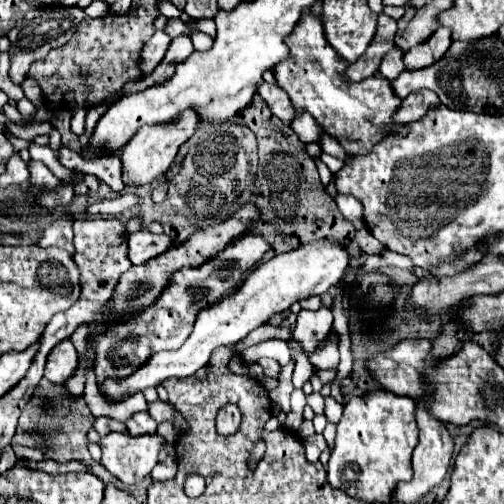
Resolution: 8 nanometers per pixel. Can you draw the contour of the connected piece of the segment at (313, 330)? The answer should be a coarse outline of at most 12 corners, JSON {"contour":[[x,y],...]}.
{"contour":[[327,306],[301,310],[293,340],[311,354],[329,336]]}

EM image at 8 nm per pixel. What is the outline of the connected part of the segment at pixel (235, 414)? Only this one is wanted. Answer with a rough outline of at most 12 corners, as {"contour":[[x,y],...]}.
{"contour":[[225,406],[217,414],[217,430],[223,436],[237,432],[241,412]]}

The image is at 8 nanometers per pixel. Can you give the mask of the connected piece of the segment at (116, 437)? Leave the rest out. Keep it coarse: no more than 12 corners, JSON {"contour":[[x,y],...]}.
{"contour":[[111,432],[101,438],[101,464],[133,486],[151,474],[159,434],[133,438]]}

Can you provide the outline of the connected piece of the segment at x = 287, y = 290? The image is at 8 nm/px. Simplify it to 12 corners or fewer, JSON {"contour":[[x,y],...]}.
{"contour":[[307,242],[259,264],[199,312],[179,350],[157,352],[111,396],[193,376],[217,346],[327,292],[347,248]]}

